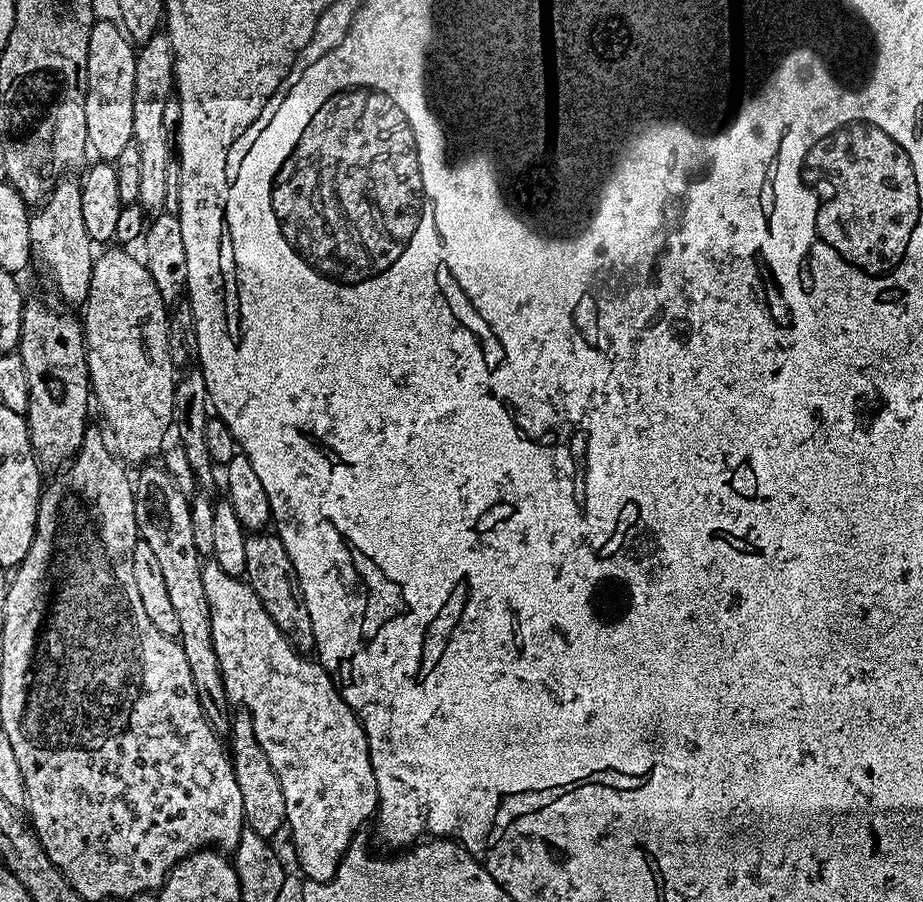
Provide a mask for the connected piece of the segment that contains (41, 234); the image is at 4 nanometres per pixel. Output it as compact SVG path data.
M61 178L28 218L33 257L44 267L52 288L68 304L83 305L88 298L90 278L96 265L97 253L92 252L94 241L86 234L82 218L82 194L79 179Z

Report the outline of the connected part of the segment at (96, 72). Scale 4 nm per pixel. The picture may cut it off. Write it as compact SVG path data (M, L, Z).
M97 19L90 30L90 50L86 54L86 134L88 147L104 162L114 162L134 134L134 62L136 48L119 23Z

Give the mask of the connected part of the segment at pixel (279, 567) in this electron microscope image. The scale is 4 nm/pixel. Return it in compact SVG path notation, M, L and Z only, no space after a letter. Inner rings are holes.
M268 530L253 531L246 536L245 542L246 582L254 594L258 594L258 602L262 602L266 614L274 618L274 626L282 630L282 634L296 647L297 652L311 653L316 647L314 622L310 622L310 610L306 610L306 598L300 589L294 562L290 562L290 554L286 554L286 546L282 546L279 536Z

